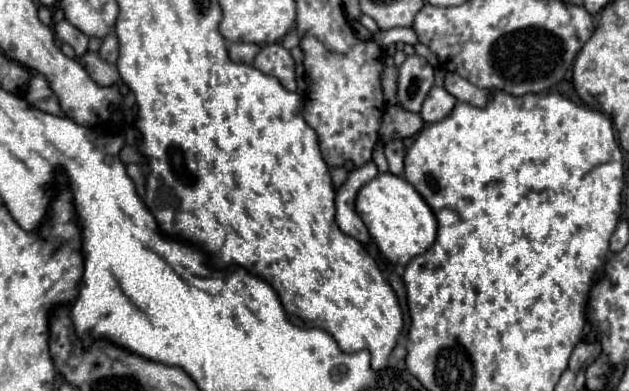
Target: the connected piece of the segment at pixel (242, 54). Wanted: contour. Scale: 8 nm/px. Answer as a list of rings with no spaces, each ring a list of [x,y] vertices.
[[[247,42],[229,44],[229,58],[231,58],[233,62],[251,64],[257,52],[259,52],[259,46],[257,46],[257,44],[247,44]]]

